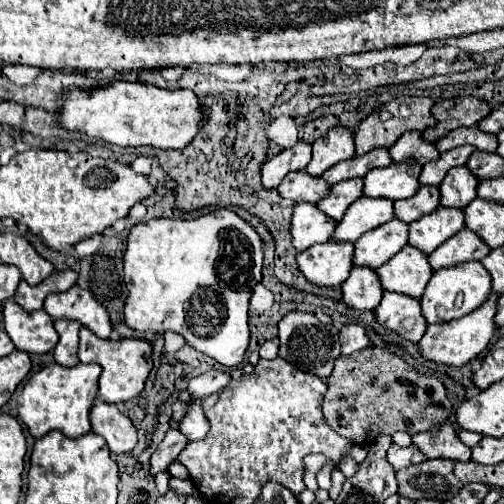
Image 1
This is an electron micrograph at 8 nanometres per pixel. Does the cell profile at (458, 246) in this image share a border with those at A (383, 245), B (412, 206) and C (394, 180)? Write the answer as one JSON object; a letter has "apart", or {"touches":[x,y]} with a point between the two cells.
{"A":"apart","B":"apart","C":"apart"}

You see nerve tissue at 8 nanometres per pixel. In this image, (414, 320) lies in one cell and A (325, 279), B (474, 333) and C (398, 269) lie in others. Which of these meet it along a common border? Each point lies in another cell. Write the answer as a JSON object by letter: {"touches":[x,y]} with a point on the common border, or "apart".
{"A":"apart","B":{"touches":[423,334]},"C":{"touches":[402,294]}}

